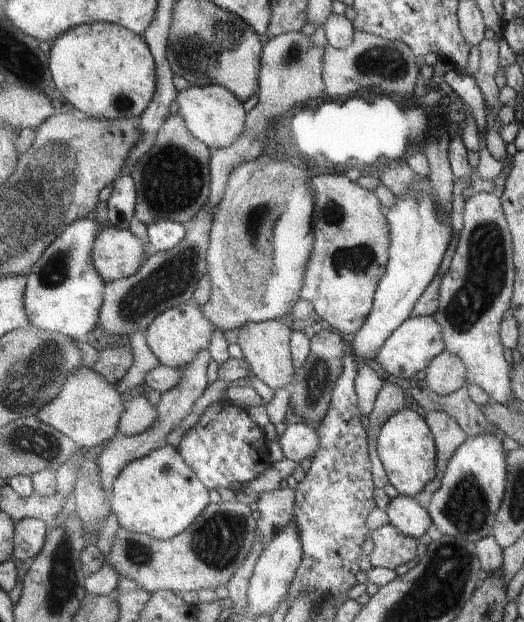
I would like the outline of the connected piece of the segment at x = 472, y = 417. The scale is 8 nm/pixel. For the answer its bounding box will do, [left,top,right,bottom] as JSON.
[408,380,490,437]

